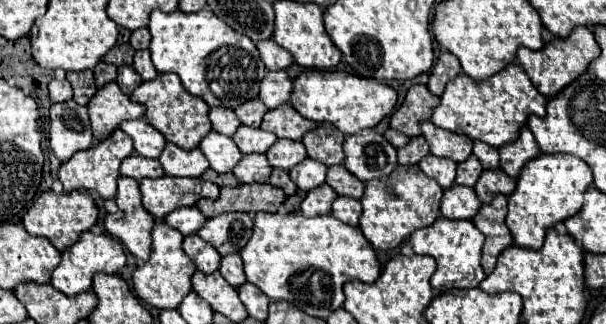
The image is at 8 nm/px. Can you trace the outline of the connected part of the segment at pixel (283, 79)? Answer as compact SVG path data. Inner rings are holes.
M269 71L267 79L263 79L259 99L267 105L267 109L277 109L289 101L293 93L293 81L285 71Z

